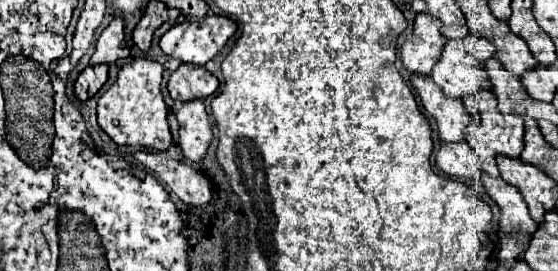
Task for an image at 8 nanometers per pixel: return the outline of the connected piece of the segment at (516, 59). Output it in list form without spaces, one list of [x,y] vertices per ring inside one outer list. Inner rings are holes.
[[[510,34],[510,40],[504,42],[504,48],[498,48],[498,50],[496,50],[494,58],[496,58],[506,70],[510,70],[510,72],[516,74],[516,76],[524,76],[526,72],[532,72],[532,70],[538,66],[536,58],[534,58],[532,52],[528,50],[528,44],[526,44],[522,38],[514,36],[514,34]]]

